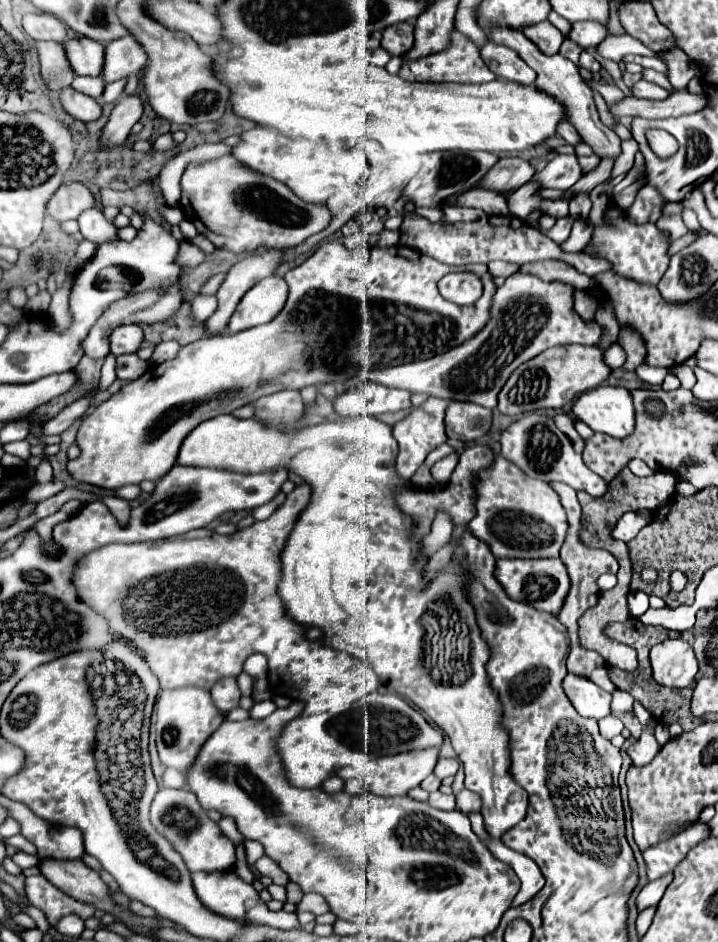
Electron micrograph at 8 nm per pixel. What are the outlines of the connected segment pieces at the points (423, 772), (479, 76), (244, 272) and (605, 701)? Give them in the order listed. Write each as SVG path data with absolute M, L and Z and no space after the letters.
M427 748L427 750L413 750L413 752L403 752L403 754L395 754L395 756L385 756L379 758L371 758L371 756L367 756L367 754L363 754L363 752L345 752L345 756L343 756L343 760L339 760L337 758L337 766L345 767L345 766L357 766L360 765L362 768L362 773L367 774L365 776L365 786L367 786L367 790L369 792L373 792L373 794L377 794L377 796L405 796L411 788L415 788L415 786L419 786L431 772L433 772L433 768L435 768L435 764L437 764L437 758L439 758L439 750L437 748Z
M453 32L451 36L451 48L415 60L401 66L399 76L407 82L463 82L463 84L479 84L479 82L491 82L495 80L495 74L485 66L485 62L479 56L479 50L475 50L473 42L463 38L459 32Z
M267 250L261 256L249 256L241 262L237 262L225 276L221 288L217 290L217 298L219 298L219 308L215 310L215 314L205 322L207 328L207 336L215 336L215 334L223 334L231 314L235 312L239 300L243 298L243 294L257 284L261 278L267 278L273 274L273 270L281 264L281 256L285 252L283 250Z
M567 674L563 680L563 688L565 688L571 704L583 718L601 720L611 712L609 710L611 694L603 692L597 684L591 684L591 680L587 680L583 676Z

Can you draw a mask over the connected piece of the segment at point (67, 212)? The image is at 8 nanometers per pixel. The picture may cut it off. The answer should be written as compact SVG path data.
M73 182L73 184L67 184L67 186L61 186L53 198L49 200L47 204L47 212L59 220L59 222L65 222L65 220L75 220L79 218L79 214L87 208L93 208L95 206L95 198L93 194L89 192L89 188L81 182Z

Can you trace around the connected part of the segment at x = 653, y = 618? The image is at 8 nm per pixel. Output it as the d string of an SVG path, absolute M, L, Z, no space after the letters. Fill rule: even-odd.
M679 606L679 608L661 608L661 610L653 610L649 608L639 620L643 624L651 624L651 626L663 626L667 630L691 630L691 626L695 624L695 614L697 614L699 606Z

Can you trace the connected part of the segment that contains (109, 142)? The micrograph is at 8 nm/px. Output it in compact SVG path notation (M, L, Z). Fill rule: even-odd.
M123 94L115 104L107 126L103 128L101 142L105 146L123 146L127 136L131 134L133 124L143 114L143 100L139 94Z

